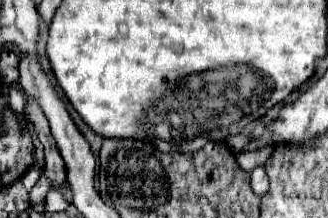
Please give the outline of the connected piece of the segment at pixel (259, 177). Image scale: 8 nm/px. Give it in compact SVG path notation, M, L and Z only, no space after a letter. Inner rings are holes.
M256 167L250 175L252 175L252 191L254 191L258 197L266 195L266 191L268 191L268 177L266 177L264 167Z

